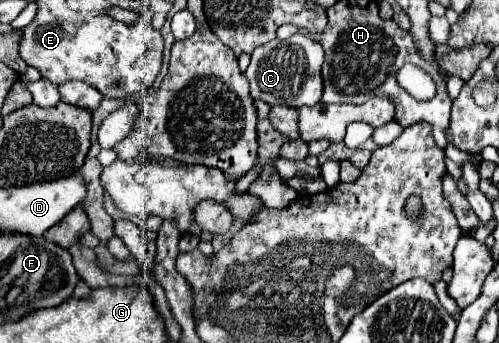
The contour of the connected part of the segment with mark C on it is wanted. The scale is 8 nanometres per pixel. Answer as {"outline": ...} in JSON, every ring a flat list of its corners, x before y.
{"outline":[[300,33,284,41,274,39,266,45,260,45,252,51,250,65,244,73,250,83,250,95,266,101,268,105,288,105,294,109,302,105,312,107,322,99,322,59,322,45]]}

